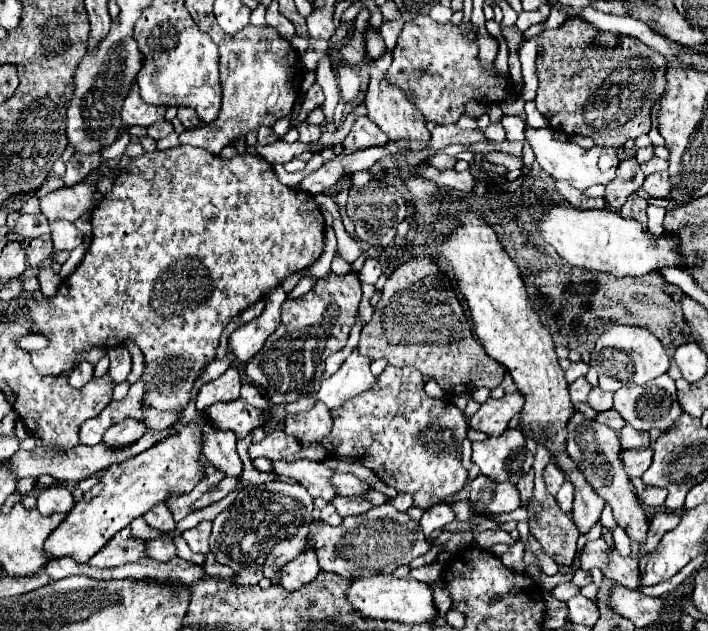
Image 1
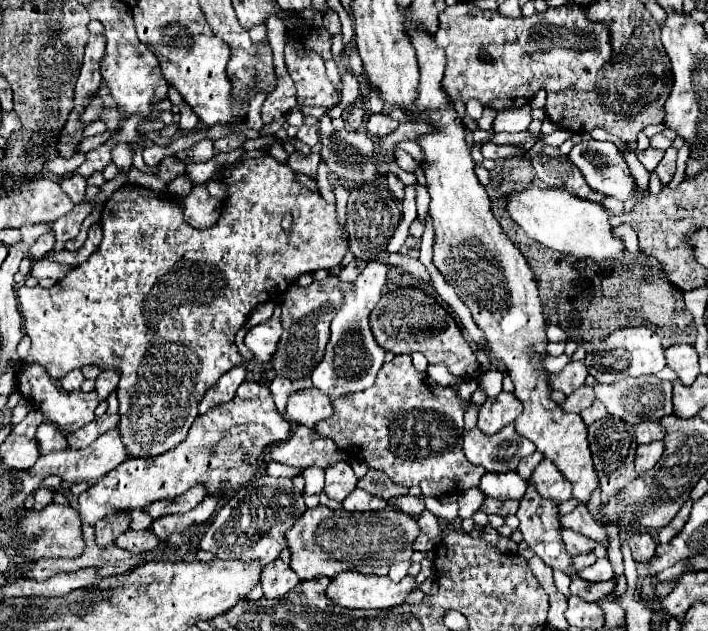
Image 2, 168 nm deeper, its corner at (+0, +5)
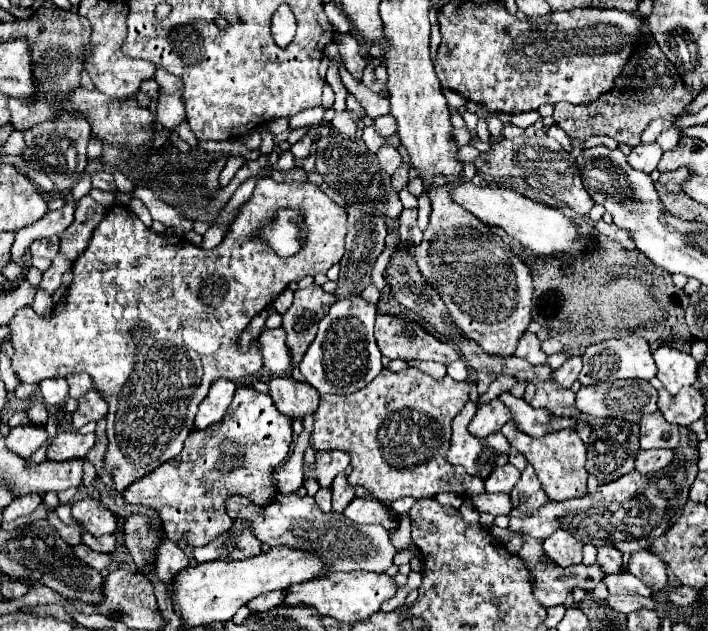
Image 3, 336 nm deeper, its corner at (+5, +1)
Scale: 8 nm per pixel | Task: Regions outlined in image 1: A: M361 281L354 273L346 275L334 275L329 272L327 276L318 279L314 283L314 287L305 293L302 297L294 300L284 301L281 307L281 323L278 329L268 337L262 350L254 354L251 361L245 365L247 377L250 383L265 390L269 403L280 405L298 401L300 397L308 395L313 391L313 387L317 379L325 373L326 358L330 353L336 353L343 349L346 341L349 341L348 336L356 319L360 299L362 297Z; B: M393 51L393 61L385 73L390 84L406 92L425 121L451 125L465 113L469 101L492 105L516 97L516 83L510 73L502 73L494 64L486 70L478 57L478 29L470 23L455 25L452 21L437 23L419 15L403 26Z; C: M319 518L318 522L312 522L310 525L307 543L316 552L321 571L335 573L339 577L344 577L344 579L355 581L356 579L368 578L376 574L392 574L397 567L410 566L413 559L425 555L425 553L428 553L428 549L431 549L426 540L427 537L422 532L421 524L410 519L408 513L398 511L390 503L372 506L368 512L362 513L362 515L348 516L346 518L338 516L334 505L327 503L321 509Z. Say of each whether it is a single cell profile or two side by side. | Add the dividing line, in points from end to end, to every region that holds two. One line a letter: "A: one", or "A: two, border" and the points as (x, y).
A: one
B: one
C: two, border (343, 518), (341, 523), (336, 525), (327, 524), (320, 520)

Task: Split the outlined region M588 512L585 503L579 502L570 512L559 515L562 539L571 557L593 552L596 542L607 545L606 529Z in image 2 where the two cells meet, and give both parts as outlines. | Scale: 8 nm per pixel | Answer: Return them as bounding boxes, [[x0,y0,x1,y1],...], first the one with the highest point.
[[559,502,608,546],[561,529,595,557]]

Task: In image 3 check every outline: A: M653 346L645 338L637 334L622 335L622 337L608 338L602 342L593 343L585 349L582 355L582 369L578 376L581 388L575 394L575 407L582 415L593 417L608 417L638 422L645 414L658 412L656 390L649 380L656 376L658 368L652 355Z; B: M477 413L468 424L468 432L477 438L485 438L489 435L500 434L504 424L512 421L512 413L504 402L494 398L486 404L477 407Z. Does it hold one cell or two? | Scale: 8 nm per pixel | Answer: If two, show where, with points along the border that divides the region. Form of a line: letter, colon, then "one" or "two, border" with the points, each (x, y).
A: two, border (648, 381), (638, 378), (617, 378), (583, 386)
B: one

